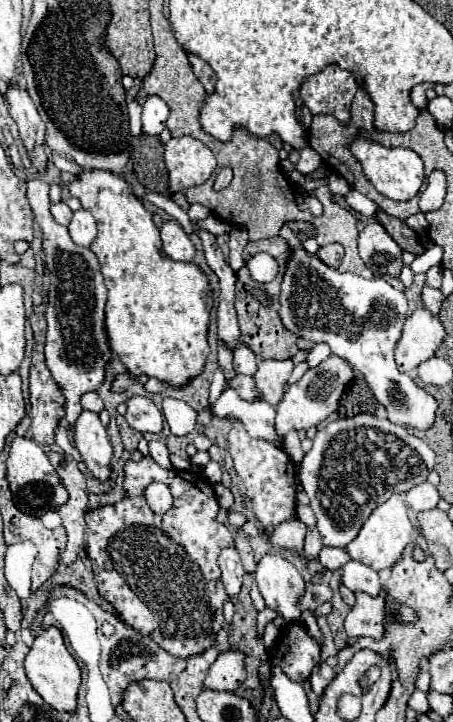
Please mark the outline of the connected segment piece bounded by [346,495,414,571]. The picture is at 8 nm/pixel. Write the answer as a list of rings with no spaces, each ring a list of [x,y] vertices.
[[[392,495],[386,503],[382,503],[380,507],[376,507],[372,511],[368,521],[362,525],[358,537],[346,547],[346,551],[352,559],[356,559],[364,565],[370,565],[374,571],[380,571],[380,569],[392,567],[400,559],[402,551],[412,541],[412,531],[414,531],[414,527],[410,523],[408,509],[404,505],[404,495]]]

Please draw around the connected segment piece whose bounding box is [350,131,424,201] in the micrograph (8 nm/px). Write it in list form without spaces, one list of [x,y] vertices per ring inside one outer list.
[[[360,131],[360,137],[356,137],[352,141],[352,153],[354,157],[360,159],[362,167],[364,167],[364,175],[372,181],[372,185],[386,197],[394,199],[394,201],[408,201],[412,199],[424,181],[424,165],[422,159],[408,149],[386,149],[378,143],[372,143],[364,131]]]

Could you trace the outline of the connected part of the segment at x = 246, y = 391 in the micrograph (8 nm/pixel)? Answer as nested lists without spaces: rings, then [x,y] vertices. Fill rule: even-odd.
[[[236,375],[228,386],[238,391],[238,395],[246,401],[255,401],[258,396],[255,381],[248,375]]]

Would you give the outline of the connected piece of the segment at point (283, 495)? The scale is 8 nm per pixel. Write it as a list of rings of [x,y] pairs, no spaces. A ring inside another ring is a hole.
[[[240,421],[232,423],[228,449],[234,459],[236,473],[242,479],[240,491],[252,503],[252,511],[258,523],[264,527],[264,531],[272,535],[272,531],[280,523],[288,519],[296,519],[296,479],[294,479],[296,469],[288,453],[284,449],[276,449],[276,445],[268,441],[252,439],[247,431],[244,431],[244,425]]]

